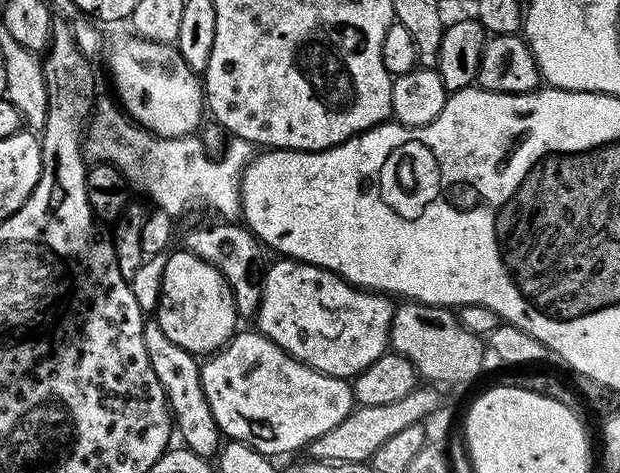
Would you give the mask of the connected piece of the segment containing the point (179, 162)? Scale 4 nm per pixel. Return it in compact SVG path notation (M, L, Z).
M97 98L88 129L84 136L84 154L92 163L114 165L144 195L156 202L159 210L179 217L183 211L205 207L217 211L217 216L232 221L242 211L244 170L254 158L253 144L235 137L227 141L224 159L212 159L204 143L195 134L182 137L162 137L135 123L111 98Z

